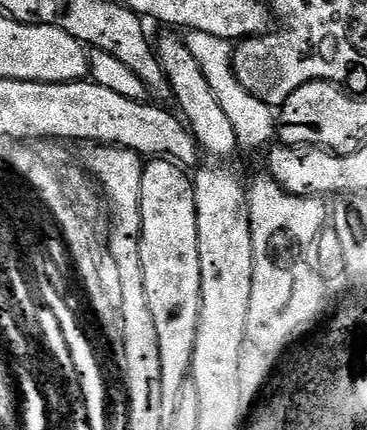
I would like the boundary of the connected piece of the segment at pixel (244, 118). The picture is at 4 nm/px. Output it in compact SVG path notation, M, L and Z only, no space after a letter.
M194 29L185 34L184 40L192 52L192 57L196 59L196 63L204 73L205 79L208 80L212 93L220 101L220 107L231 120L239 148L244 151L258 149L270 139L272 141L276 135L275 112L271 106L260 102L250 92L245 91L243 85L236 79L233 67L233 44L228 40L217 38L216 35L209 35L207 32Z

